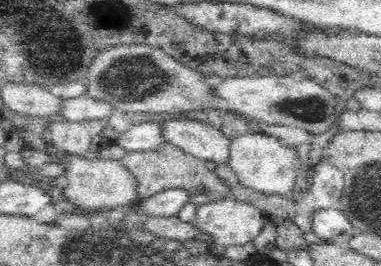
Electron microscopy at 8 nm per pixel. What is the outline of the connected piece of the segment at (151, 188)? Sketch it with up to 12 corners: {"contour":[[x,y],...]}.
{"contour":[[170,143],[121,161],[139,196],[183,188],[196,206],[231,196],[204,161]]}

